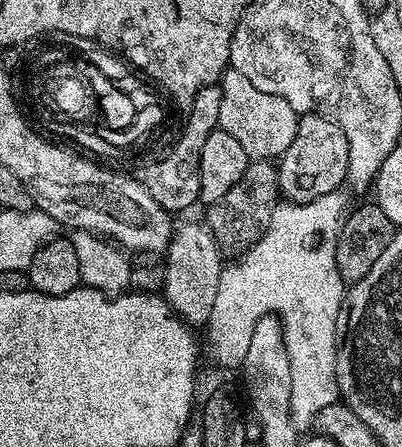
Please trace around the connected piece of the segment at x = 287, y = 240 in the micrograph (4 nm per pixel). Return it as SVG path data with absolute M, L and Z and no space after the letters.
M339 190L332 194L324 194L324 198L316 198L307 204L291 204L289 202L279 203L278 208L272 214L272 222L270 229L257 240L254 247L248 252L243 252L237 258L223 267L220 274L219 286L216 289L216 300L213 303L208 330L210 330L210 356L222 368L241 369L242 355L248 350L248 342L252 342L252 330L256 326L256 322L260 322L260 318L268 315L275 315L282 324L282 333L284 334L284 342L288 350L288 362L292 370L292 398L290 399L290 416L296 422L302 420L315 421L320 414L320 410L324 410L324 406L332 406L339 403L338 383L336 382L336 350L338 349L338 339L336 338L336 326L338 325L338 315L342 309L344 299L344 281L340 278L340 270L336 266L336 258L334 257L334 247L338 244L338 233L340 225L347 215L345 191Z

